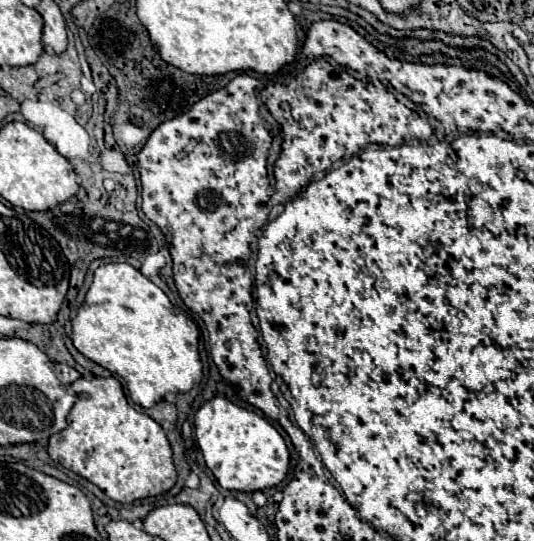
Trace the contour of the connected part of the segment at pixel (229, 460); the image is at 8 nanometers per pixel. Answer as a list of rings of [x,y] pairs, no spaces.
[[[223,396],[205,402],[195,414],[195,436],[207,468],[225,490],[255,492],[277,486],[289,470],[289,450],[279,430],[261,414]]]

